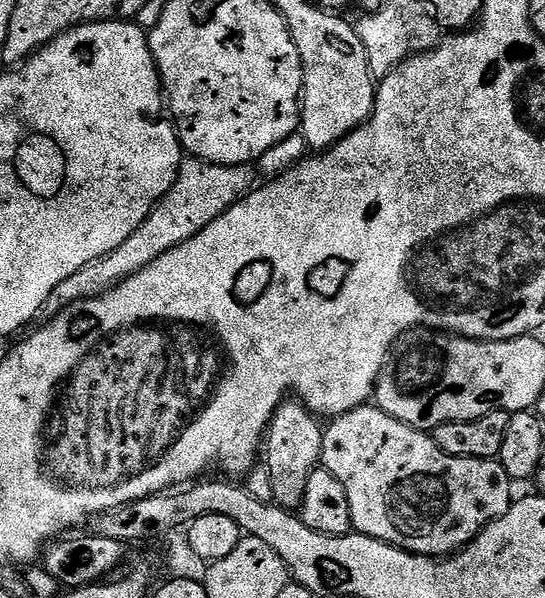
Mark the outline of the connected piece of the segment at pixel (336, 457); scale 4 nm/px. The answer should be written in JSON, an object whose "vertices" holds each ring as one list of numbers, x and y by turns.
{"vertices":[[364,405,353,409,344,415,334,416,326,424,323,432,323,456,321,460,322,470,333,473,341,485,345,485,345,497,349,497,349,513,351,514,351,526,358,534,368,535,374,539,380,539,386,543,392,543,406,551,412,551,414,555,430,555,432,557,446,557,463,550,468,543,472,543,483,532,484,527,491,524,492,519,500,519,510,509,513,502,511,487,513,481,505,473,505,469,493,459,466,459,465,457,453,457,445,454,435,443,434,438,426,431,418,431,415,427,405,425,381,410,377,405]]}

